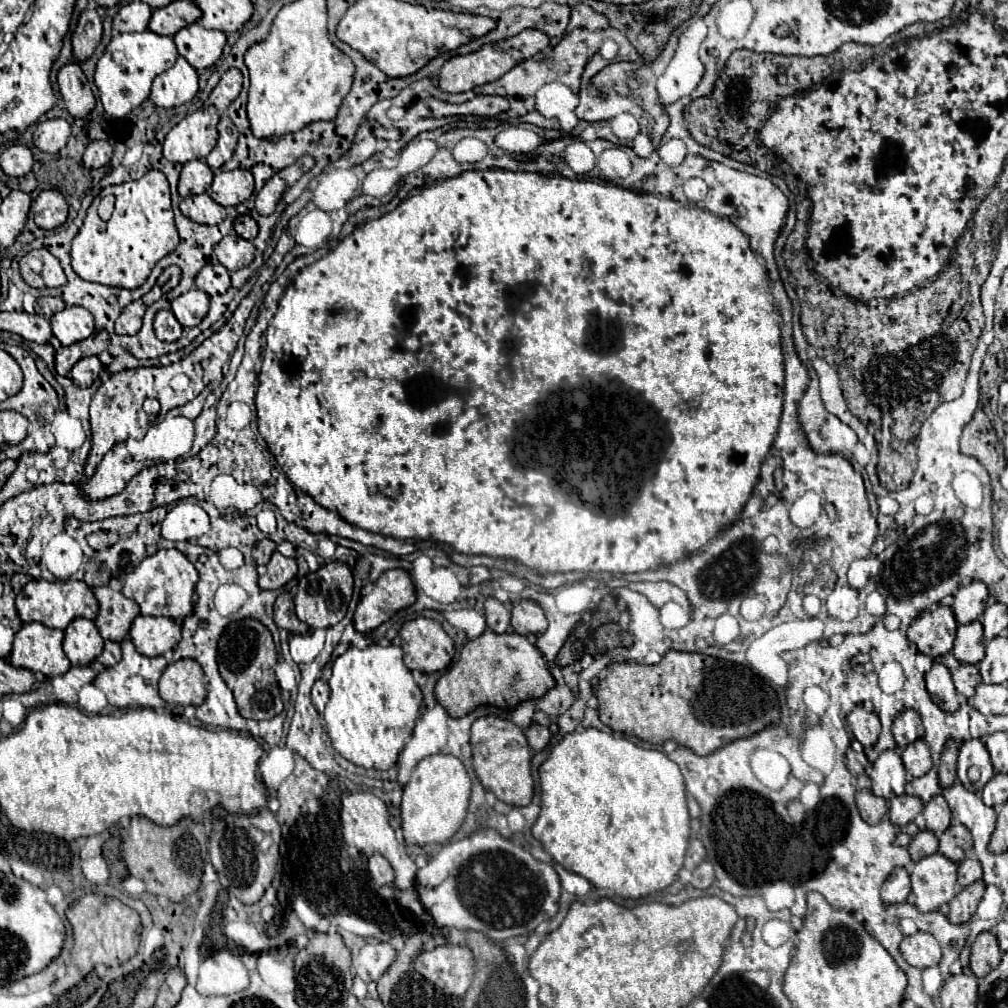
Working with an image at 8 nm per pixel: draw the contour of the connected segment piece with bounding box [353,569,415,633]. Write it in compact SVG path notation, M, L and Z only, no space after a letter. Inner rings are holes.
M389 569L383 573L373 591L357 605L353 623L359 633L367 633L393 617L399 609L415 603L415 585L405 569Z

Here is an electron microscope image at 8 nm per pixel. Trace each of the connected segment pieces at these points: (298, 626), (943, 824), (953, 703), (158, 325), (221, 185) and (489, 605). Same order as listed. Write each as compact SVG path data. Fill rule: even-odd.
M281 593L275 601L275 623L279 629L287 629L291 633L309 633L309 625L297 619L293 597L289 593Z
M943 795L933 797L923 807L923 815L925 815L925 821L927 821L927 831L943 833L951 825L951 811L949 811L949 805L943 799Z
M935 663L933 669L925 673L925 683L927 683L927 691L931 699L935 701L935 705L939 705L947 713L955 713L959 709L957 691L951 679L951 673L945 665Z
M163 309L155 315L153 327L155 327L157 339L161 339L161 341L177 341L183 335L183 327L175 319L173 311L169 311L169 309Z
M247 169L221 171L213 177L211 199L223 207L239 205L253 195L253 177Z
M489 597L485 601L485 619L487 619L489 629L493 629L495 633L505 633L509 627L509 621L511 621L511 613L509 613L507 605L497 601L495 597Z

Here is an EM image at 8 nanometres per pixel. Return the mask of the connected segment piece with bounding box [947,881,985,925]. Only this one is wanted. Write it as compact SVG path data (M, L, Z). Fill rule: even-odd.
M977 881L975 885L965 887L957 897L953 897L949 901L949 915L947 915L947 919L951 923L955 923L955 925L967 923L975 915L977 905L979 905L983 893L985 893L985 883L983 881Z

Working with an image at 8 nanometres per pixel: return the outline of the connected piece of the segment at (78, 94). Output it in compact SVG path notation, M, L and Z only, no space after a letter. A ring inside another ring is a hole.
M67 63L59 69L57 75L59 91L65 99L65 107L73 117L87 117L95 107L95 97L91 93L89 81L83 75L81 67L77 63Z

